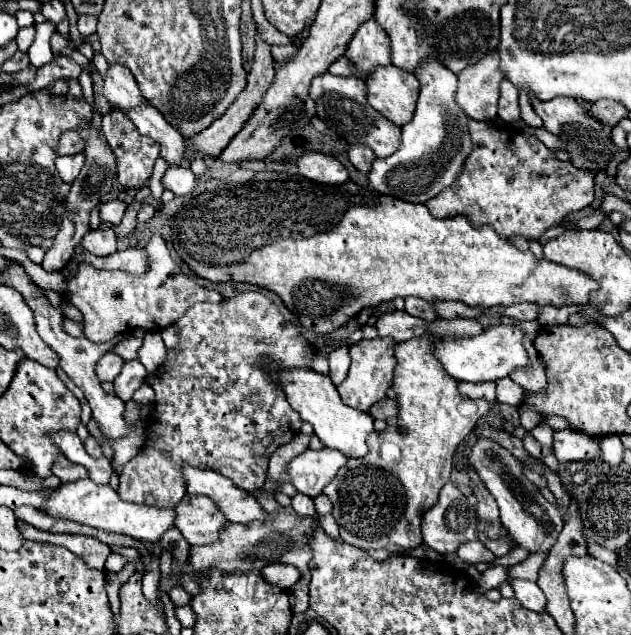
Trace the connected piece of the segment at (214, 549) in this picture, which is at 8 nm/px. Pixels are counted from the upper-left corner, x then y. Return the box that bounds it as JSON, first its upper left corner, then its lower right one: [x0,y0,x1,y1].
[188,508,318,613]

